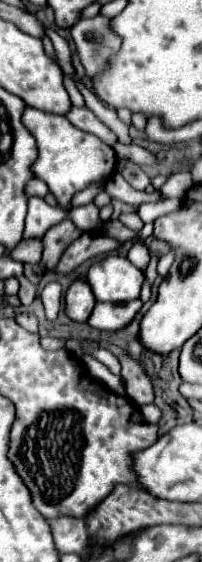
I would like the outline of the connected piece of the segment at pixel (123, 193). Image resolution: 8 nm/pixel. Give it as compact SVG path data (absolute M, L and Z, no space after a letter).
M113 175L107 185L105 185L105 191L115 197L115 199L121 199L123 203L129 203L129 205L141 205L141 203L149 203L149 201L159 201L157 195L149 195L145 191L135 191L121 175Z

